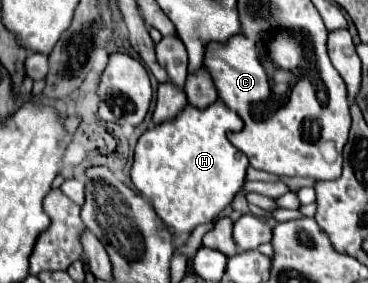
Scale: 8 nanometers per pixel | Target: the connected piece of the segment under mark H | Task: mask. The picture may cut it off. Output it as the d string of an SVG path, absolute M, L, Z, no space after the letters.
M216 100L206 110L186 106L174 122L154 126L140 136L130 170L132 184L150 198L156 216L174 236L192 234L196 226L214 222L242 190L248 158L226 138L228 130L240 128L236 112Z

